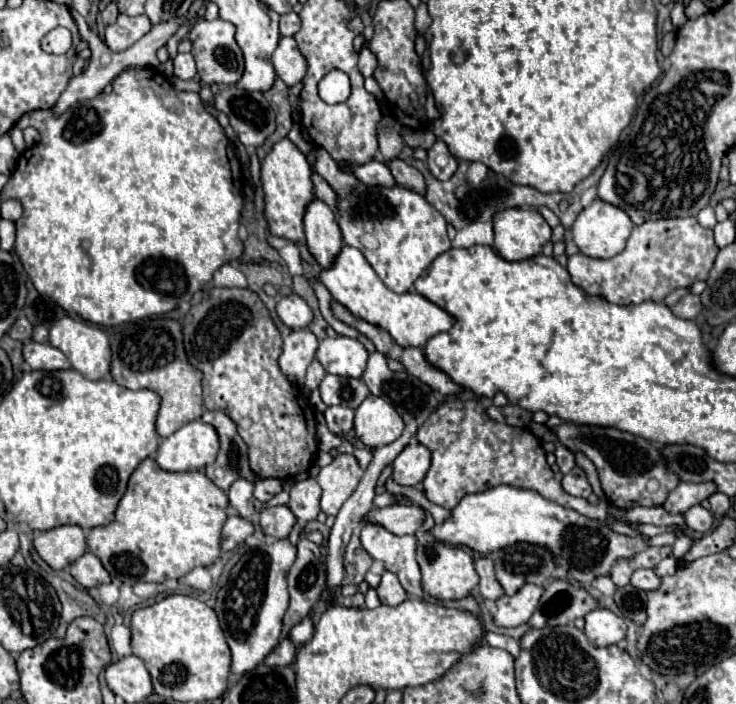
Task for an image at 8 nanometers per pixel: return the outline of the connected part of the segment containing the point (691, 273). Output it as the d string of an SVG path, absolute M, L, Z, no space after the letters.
M694 216L648 220L634 226L626 248L612 258L590 258L574 254L568 258L572 282L590 296L602 296L614 304L638 304L644 300L662 302L672 290L690 286L696 280L706 280L718 254L714 234L702 228Z

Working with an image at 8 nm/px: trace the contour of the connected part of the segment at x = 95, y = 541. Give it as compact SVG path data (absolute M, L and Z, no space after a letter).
M146 458L130 476L128 490L118 504L114 522L102 528L92 528L86 542L120 584L132 586L134 582L166 582L168 578L186 576L192 568L210 566L220 556L220 532L228 518L226 508L226 492L216 488L204 472L166 472L154 458Z

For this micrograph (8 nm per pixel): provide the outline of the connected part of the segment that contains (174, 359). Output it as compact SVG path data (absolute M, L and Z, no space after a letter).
M168 316L126 322L112 328L110 338L112 378L124 388L148 388L162 396L162 406L156 420L156 432L162 438L202 416L202 372L196 370L186 358L180 322Z

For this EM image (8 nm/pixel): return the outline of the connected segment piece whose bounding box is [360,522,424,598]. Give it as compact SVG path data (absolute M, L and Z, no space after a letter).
M366 522L362 528L362 546L374 560L382 560L386 570L394 572L410 596L424 596L420 588L420 568L416 562L416 538L396 536L384 526Z

